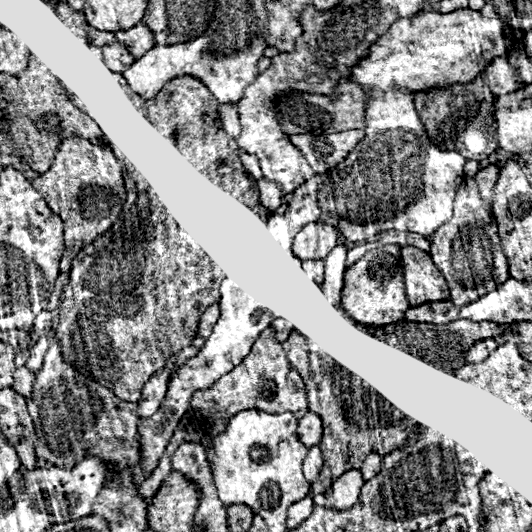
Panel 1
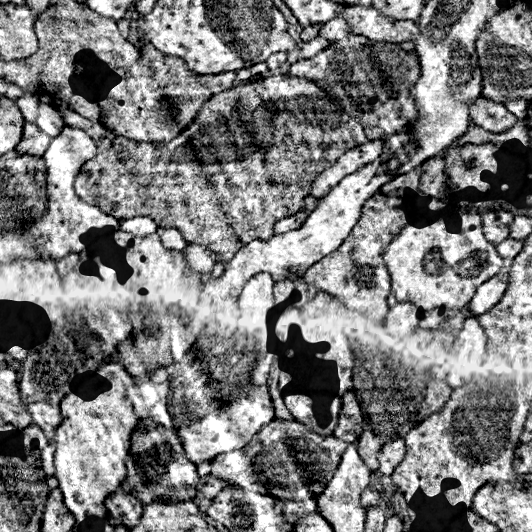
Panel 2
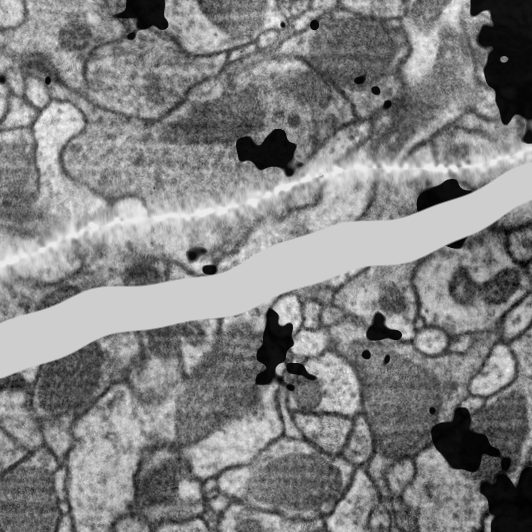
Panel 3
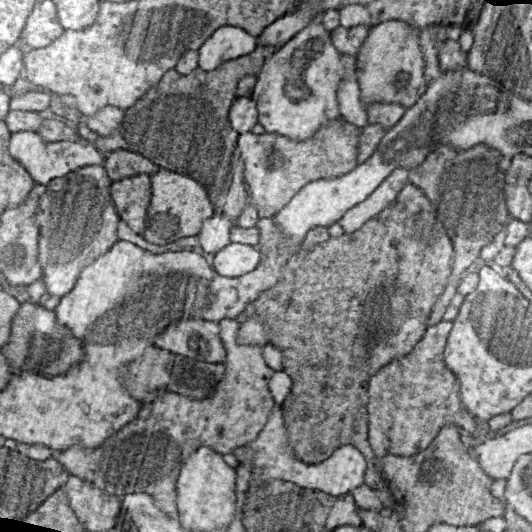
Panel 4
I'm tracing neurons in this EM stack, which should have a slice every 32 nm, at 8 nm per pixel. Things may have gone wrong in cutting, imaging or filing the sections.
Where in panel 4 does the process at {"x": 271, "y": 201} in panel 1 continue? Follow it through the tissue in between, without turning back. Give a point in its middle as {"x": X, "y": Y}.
{"x": 248, "y": 332}

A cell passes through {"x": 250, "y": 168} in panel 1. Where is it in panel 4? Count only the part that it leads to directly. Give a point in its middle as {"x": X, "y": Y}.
{"x": 272, "y": 356}

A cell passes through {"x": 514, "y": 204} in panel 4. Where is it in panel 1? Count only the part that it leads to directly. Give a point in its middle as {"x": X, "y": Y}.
{"x": 13, "y": 419}

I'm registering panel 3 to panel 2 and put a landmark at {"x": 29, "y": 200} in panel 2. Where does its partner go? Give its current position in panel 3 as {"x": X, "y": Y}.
{"x": 17, "y": 173}

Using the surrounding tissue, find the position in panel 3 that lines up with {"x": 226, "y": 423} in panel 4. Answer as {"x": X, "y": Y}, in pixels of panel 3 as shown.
{"x": 109, "y": 245}

